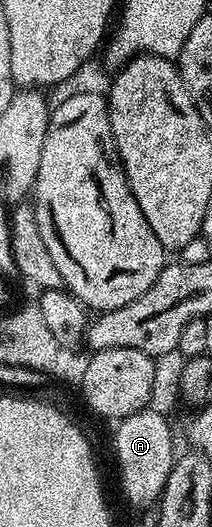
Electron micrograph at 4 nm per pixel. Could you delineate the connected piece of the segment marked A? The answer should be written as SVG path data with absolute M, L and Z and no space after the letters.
M146 407L115 425L116 464L120 467L120 484L124 487L125 498L136 510L151 509L164 493L164 487L170 478L174 455L172 456L172 428L168 422L168 416Z

